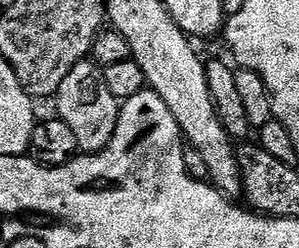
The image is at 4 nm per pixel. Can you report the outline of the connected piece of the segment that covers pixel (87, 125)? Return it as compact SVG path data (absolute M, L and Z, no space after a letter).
M85 61L74 65L74 69L66 73L66 81L62 81L62 85L56 90L54 102L55 114L62 121L66 121L66 125L70 125L74 137L78 137L81 152L103 151L110 137L114 137L122 103L114 97L114 93L110 93L110 89L106 89L104 72L95 63Z

